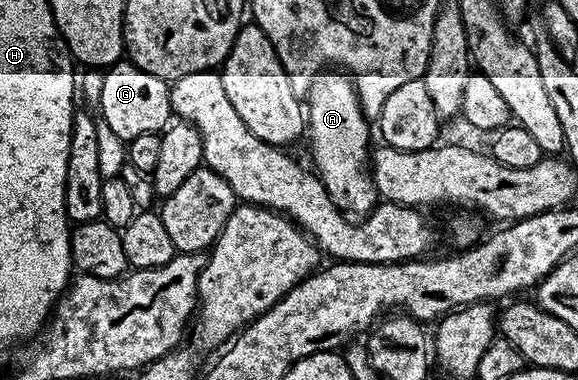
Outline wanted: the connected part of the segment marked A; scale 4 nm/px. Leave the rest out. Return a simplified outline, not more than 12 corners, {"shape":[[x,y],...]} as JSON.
{"shape":[[347,73],[306,95],[314,170],[349,220],[378,205],[369,119]]}

